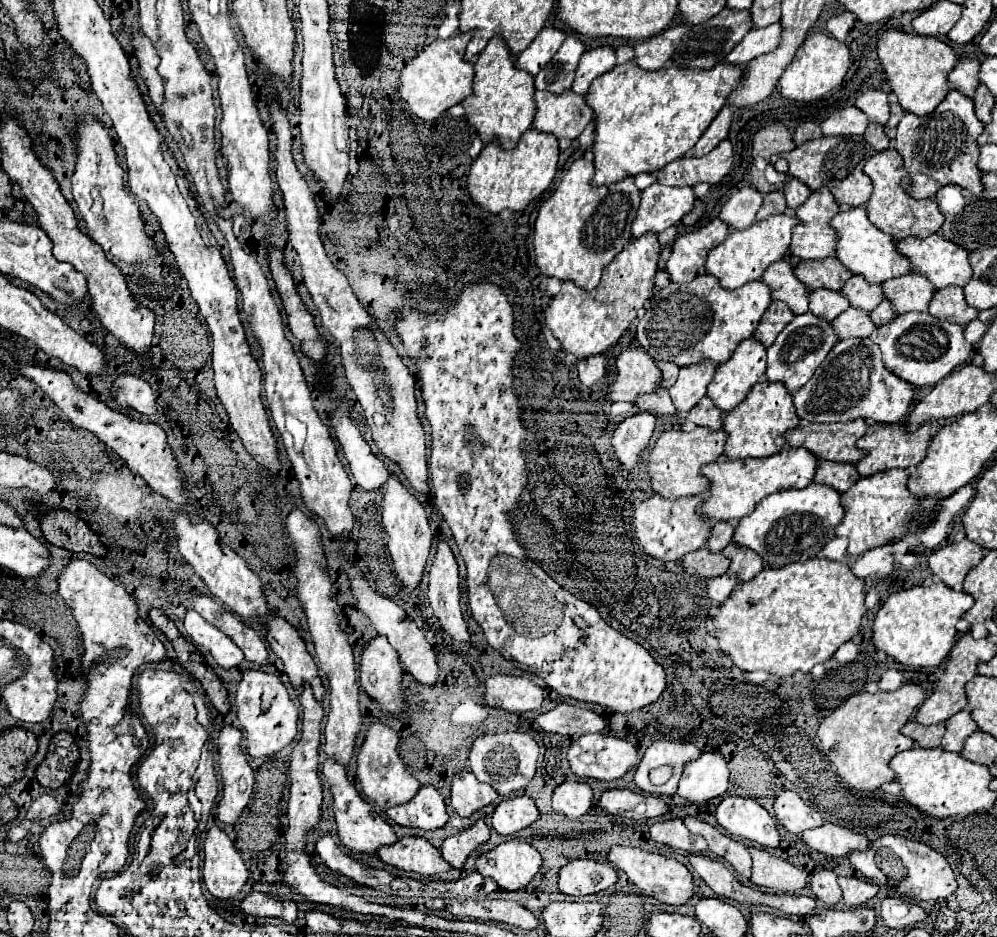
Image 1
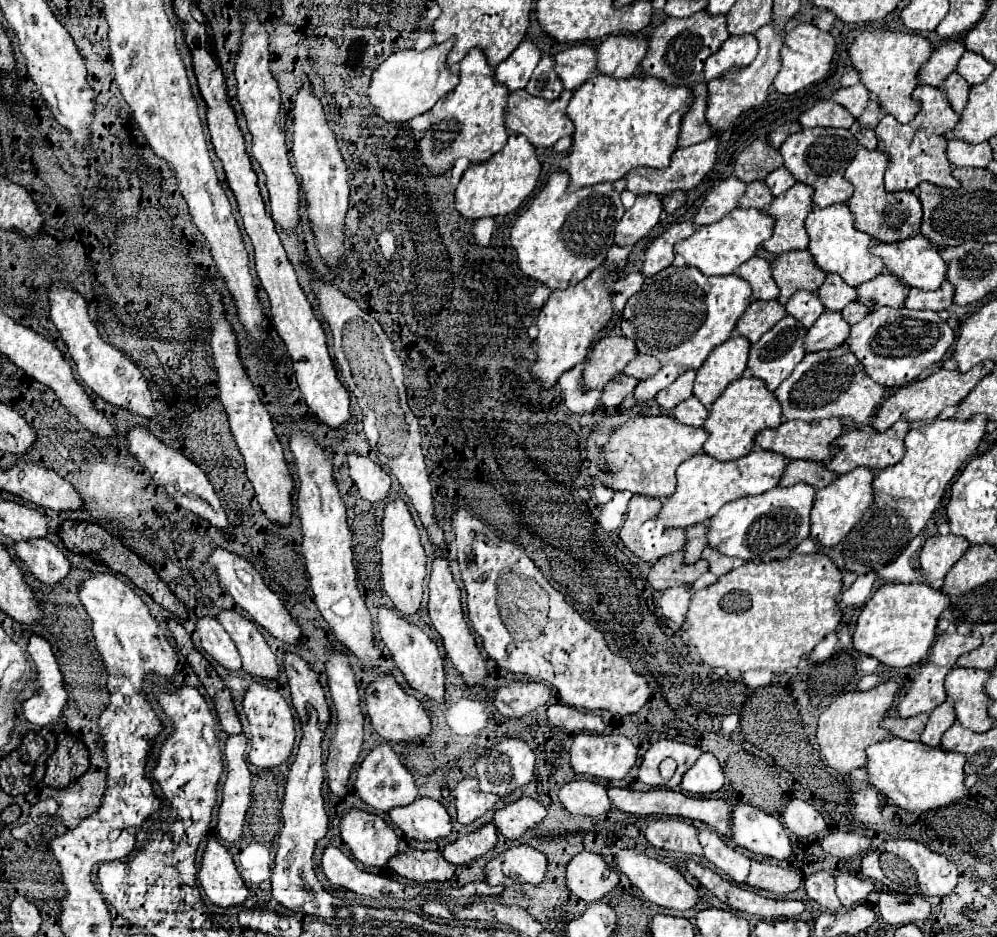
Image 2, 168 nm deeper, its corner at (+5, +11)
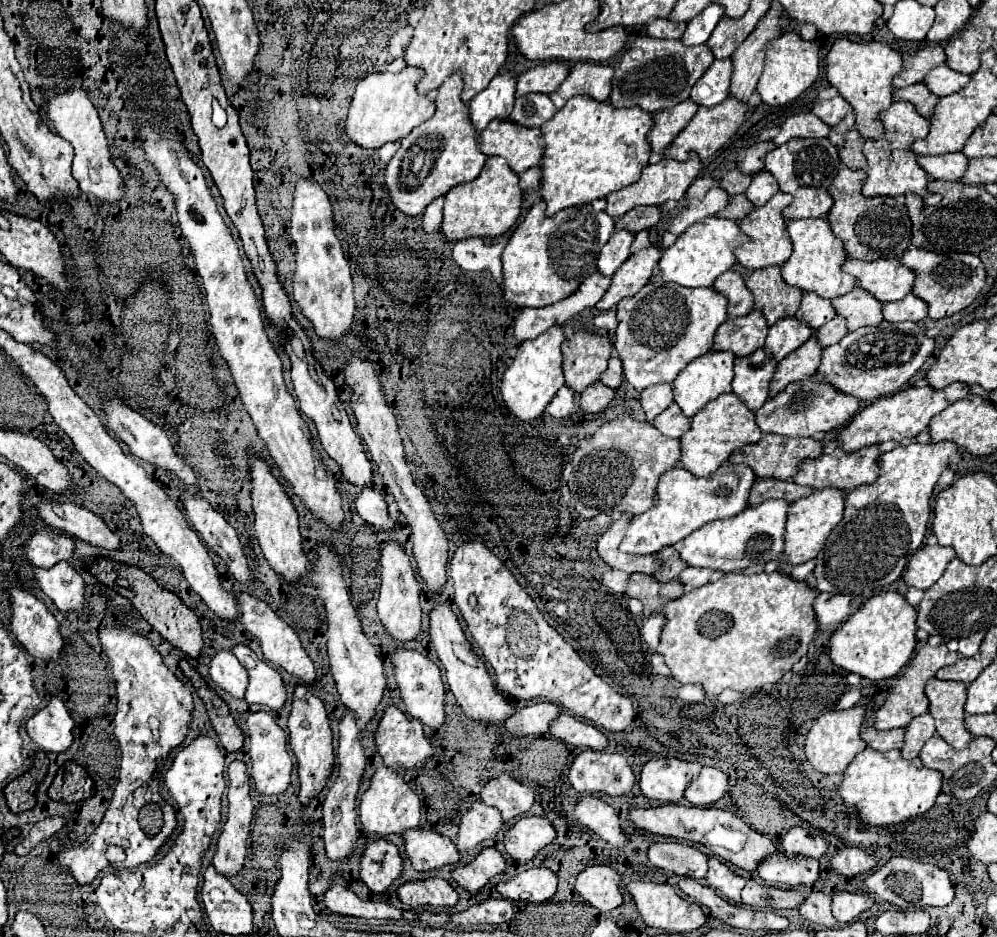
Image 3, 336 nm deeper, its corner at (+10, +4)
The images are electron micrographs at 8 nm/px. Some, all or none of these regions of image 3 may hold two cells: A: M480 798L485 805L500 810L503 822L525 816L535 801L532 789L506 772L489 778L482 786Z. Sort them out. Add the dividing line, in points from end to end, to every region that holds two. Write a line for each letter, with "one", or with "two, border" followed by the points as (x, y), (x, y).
A: one

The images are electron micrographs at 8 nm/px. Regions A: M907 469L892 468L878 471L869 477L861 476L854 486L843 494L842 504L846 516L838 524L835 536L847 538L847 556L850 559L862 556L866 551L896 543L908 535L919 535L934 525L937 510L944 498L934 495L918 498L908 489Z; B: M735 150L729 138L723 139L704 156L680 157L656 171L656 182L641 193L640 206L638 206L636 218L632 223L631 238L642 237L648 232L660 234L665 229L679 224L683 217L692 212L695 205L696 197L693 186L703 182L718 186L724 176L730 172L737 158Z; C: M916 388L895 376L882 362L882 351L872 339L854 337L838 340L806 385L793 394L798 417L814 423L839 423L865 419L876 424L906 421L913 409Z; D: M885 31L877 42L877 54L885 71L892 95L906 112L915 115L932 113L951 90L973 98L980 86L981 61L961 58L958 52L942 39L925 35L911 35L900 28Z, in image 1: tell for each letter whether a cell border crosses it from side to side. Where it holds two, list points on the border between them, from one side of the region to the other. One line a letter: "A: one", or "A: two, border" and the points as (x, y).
A: one
B: two, border (657, 181), (677, 186), (685, 184), (692, 186)
C: one
D: two, border (960, 57), (948, 74), (948, 83), (951, 89)

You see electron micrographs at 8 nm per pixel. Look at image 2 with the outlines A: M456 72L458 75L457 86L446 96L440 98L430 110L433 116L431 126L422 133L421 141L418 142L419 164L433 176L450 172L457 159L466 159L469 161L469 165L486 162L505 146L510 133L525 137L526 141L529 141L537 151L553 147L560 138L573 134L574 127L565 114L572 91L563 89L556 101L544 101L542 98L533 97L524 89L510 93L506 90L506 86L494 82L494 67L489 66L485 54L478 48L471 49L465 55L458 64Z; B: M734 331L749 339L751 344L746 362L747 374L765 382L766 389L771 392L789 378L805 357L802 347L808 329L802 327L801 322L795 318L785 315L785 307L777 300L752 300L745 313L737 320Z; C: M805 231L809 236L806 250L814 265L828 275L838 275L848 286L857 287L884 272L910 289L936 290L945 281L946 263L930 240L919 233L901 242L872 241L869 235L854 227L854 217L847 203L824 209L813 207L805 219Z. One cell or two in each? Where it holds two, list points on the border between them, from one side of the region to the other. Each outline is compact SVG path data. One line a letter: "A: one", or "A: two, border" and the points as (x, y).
A: two, border (510, 93), (505, 99), (502, 115), (504, 128), (509, 133)
B: two, border (785, 316), (768, 330), (751, 344)
C: two, border (872, 241), (869, 244), (868, 251), (881, 261), (885, 271)

